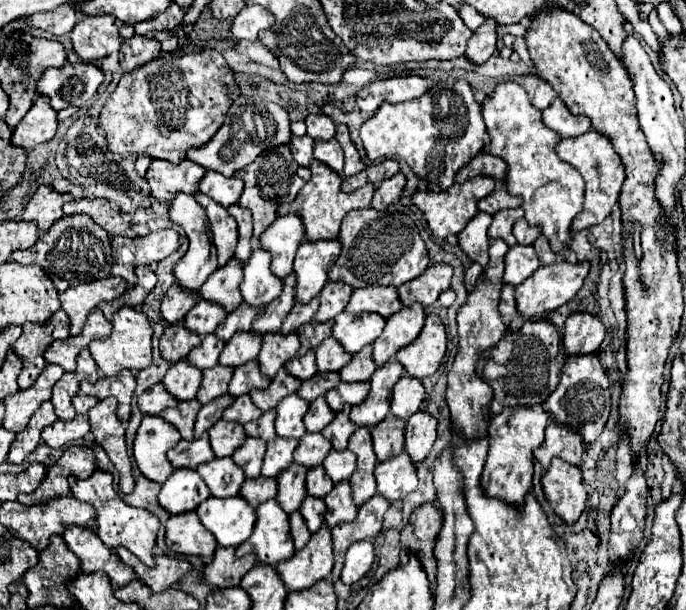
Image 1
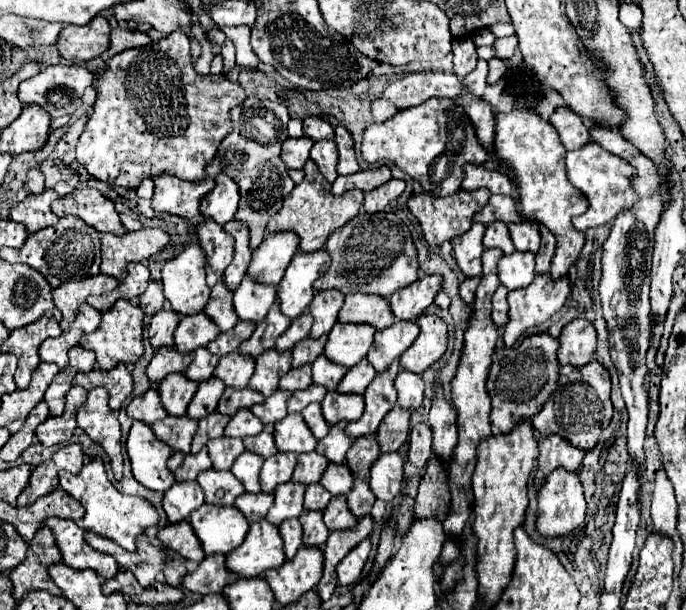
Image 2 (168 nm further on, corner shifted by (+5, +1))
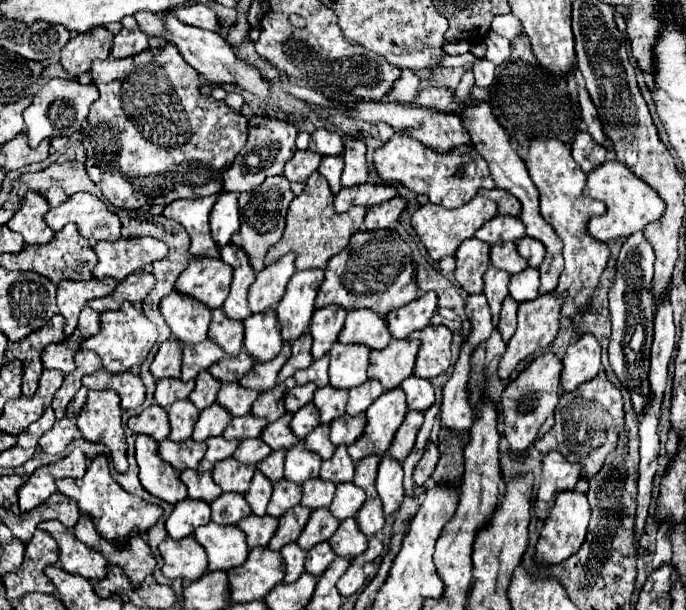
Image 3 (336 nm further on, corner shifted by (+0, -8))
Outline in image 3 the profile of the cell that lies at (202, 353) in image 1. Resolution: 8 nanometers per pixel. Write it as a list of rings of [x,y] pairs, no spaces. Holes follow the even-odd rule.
[[[202,371],[196,379],[196,389],[190,393],[190,401],[198,407],[198,411],[204,411],[206,407],[216,403],[218,391],[220,391],[220,381],[212,379],[208,371]]]

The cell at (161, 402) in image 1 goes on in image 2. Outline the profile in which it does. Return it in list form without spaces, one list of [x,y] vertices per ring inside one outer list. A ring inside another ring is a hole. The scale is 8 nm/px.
[[[149,388],[145,394],[135,396],[127,406],[127,414],[133,420],[141,420],[145,424],[153,424],[167,416],[163,404],[159,402],[159,392],[155,388]]]

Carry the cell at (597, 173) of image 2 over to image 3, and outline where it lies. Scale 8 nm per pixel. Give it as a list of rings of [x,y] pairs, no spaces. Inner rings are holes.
[[[606,161],[596,171],[588,173],[588,183],[584,187],[584,195],[592,199],[600,199],[606,203],[608,211],[602,217],[592,217],[588,223],[588,233],[598,241],[610,241],[610,239],[626,239],[628,235],[642,231],[648,223],[658,221],[664,215],[666,203],[648,187],[642,179],[632,175],[628,167],[624,167],[618,161]]]

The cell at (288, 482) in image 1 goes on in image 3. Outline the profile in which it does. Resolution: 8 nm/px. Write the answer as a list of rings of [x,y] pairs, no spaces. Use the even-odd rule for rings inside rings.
[[[302,505],[292,507],[284,517],[280,517],[280,527],[268,547],[272,551],[280,551],[284,545],[294,543],[298,539],[298,535],[302,533],[304,525],[308,523],[308,517],[310,517],[310,509],[306,509]]]

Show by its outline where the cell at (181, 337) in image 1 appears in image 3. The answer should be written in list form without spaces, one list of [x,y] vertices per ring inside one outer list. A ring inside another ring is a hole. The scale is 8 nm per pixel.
[[[160,379],[154,399],[160,407],[168,409],[178,399],[188,399],[188,395],[194,391],[194,381],[182,383],[180,379]]]

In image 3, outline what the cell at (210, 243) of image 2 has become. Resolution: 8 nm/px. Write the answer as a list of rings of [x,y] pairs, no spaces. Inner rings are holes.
[[[190,257],[190,265],[178,277],[174,291],[188,295],[208,309],[222,307],[232,283],[232,267],[222,259]]]

